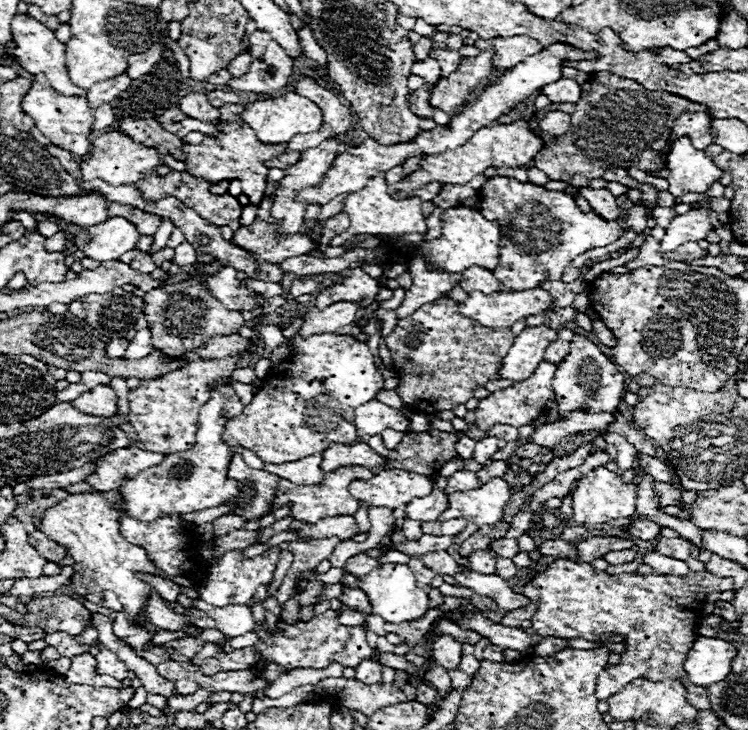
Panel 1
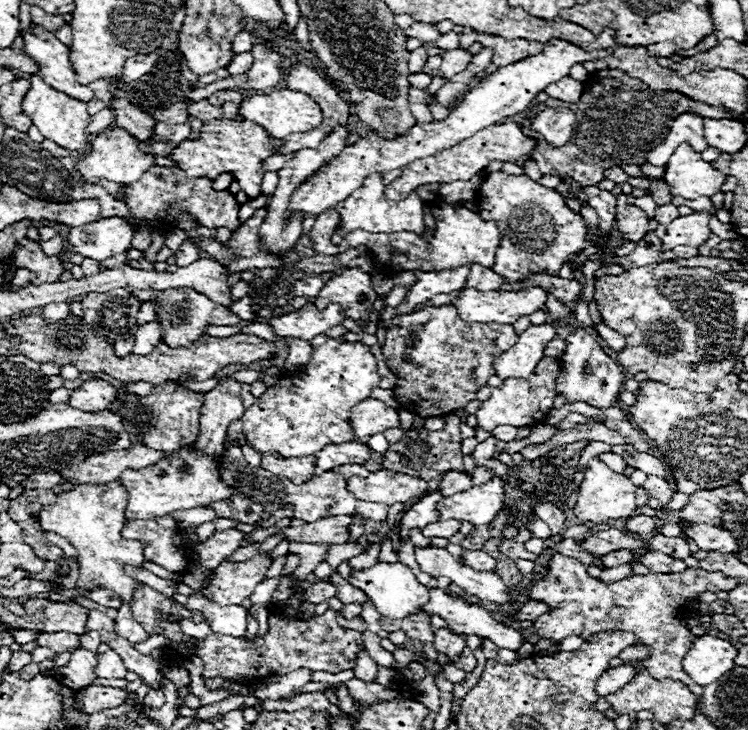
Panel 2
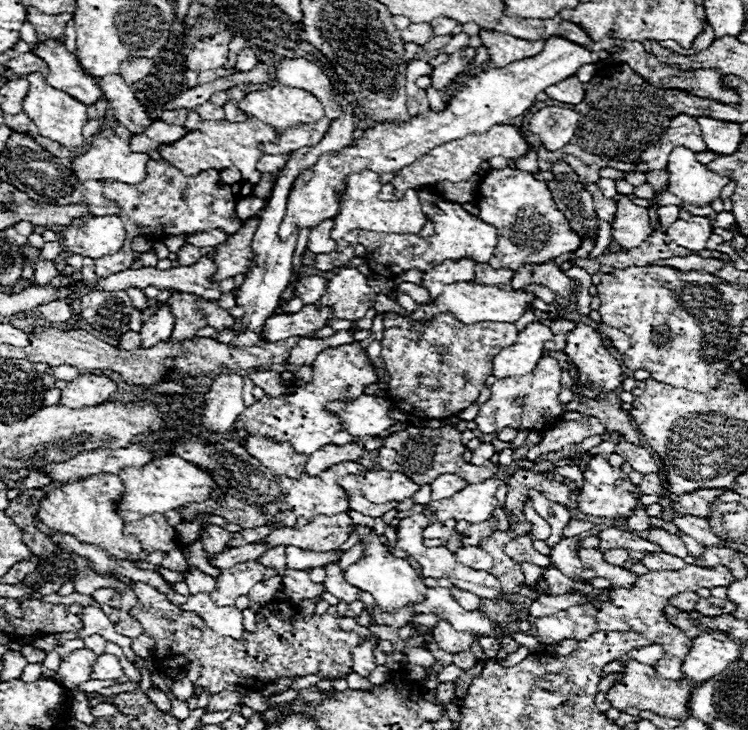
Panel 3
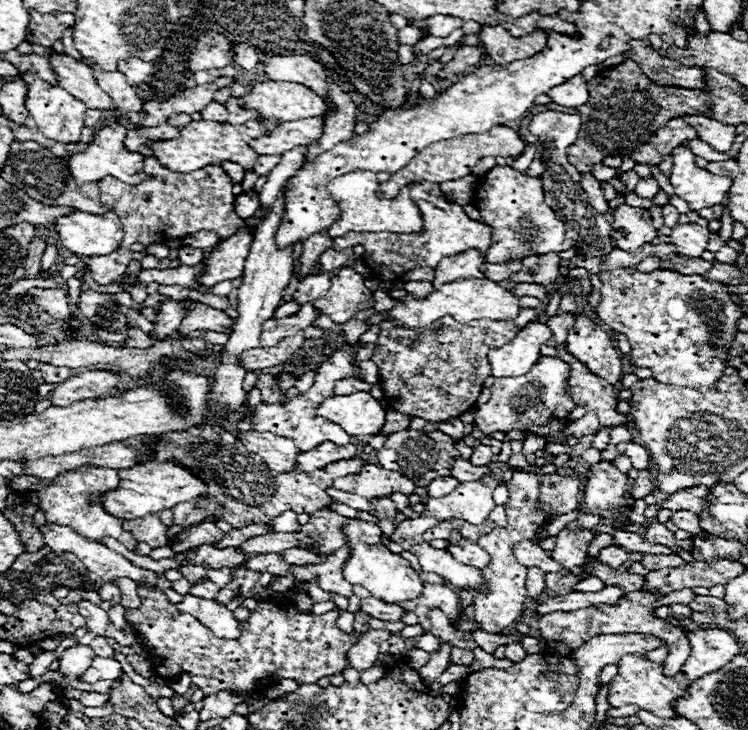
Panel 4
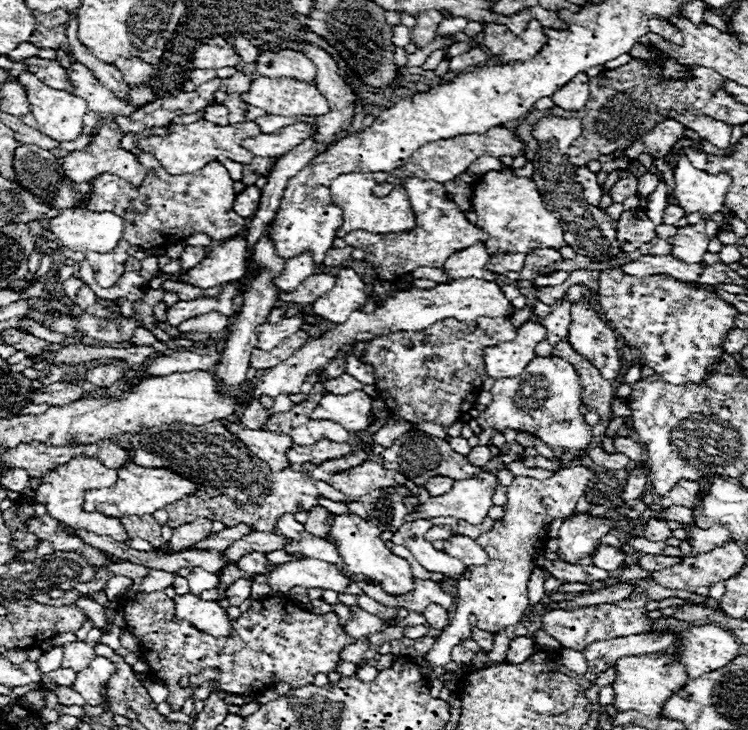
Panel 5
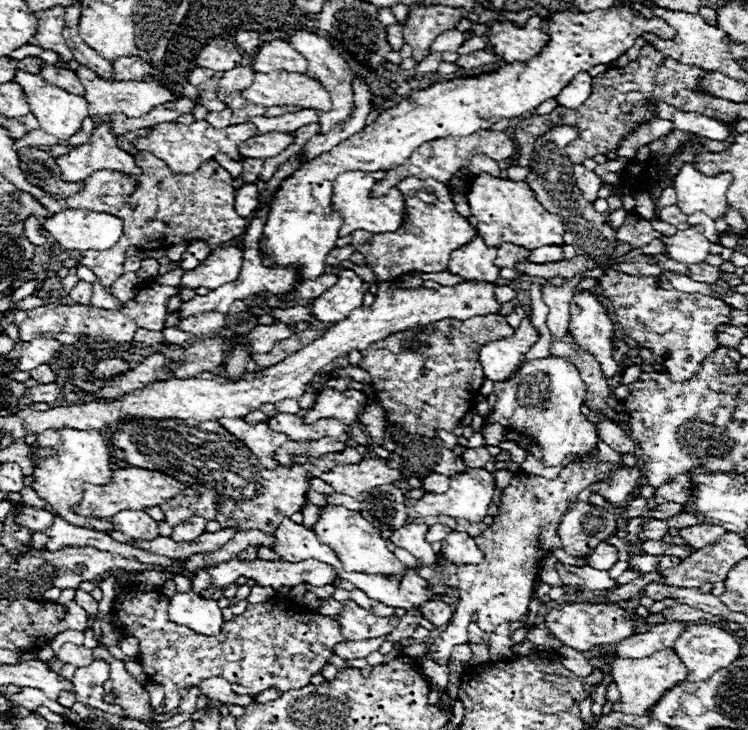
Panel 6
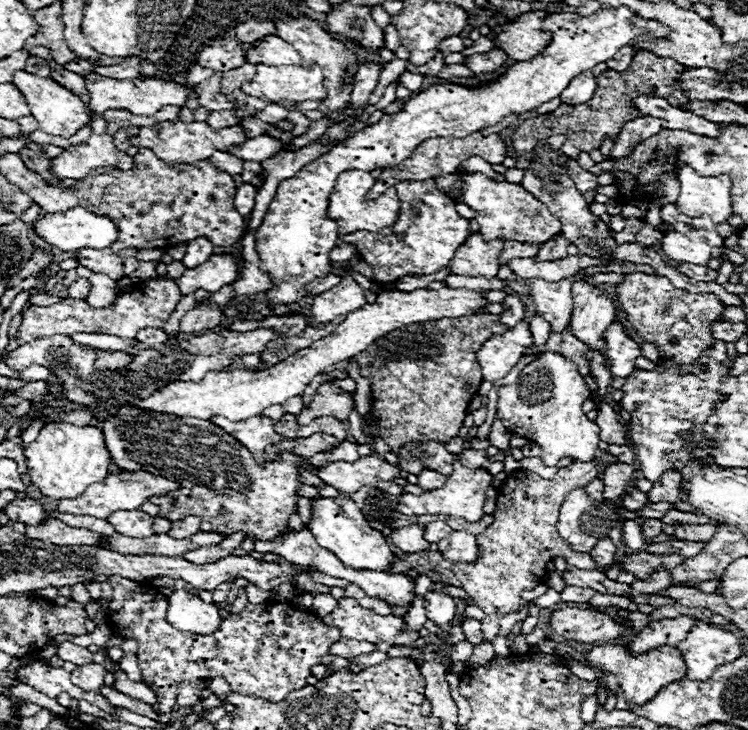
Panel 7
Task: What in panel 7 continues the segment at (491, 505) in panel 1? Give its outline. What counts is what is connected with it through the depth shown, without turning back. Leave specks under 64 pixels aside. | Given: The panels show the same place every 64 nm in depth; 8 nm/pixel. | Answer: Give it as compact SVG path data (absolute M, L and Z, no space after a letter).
M458 460L454 462L454 472L446 476L446 484L436 490L426 490L422 494L410 494L404 492L398 496L398 510L406 516L422 516L422 514L444 514L444 516L458 516L464 518L466 522L478 522L484 512L484 500L486 500L486 490L492 482L492 474L488 474L482 468L466 468Z

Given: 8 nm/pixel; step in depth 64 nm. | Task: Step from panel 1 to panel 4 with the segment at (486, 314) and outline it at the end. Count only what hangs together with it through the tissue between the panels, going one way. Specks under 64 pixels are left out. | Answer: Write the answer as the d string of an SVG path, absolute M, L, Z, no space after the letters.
M480 278L480 280L456 280L454 284L444 284L442 288L434 290L432 294L428 294L426 298L418 300L412 294L406 294L402 300L396 300L394 308L386 310L386 312L376 312L374 316L370 316L366 320L368 326L374 324L382 324L384 320L396 320L398 326L406 326L406 328L426 328L432 322L440 320L442 316L452 316L454 320L468 324L472 320L480 320L480 318L488 318L488 320L514 320L520 312L518 306L518 298L514 298L506 288L500 288L498 284L494 284L492 280Z

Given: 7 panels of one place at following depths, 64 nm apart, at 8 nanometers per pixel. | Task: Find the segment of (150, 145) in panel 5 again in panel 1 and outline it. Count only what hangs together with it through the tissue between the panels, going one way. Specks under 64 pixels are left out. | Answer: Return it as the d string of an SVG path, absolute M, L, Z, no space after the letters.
M216 122L220 134L216 136L204 136L200 144L184 144L184 164L186 172L192 176L204 178L212 184L220 180L240 180L244 194L250 198L250 202L260 204L264 190L266 190L266 174L268 168L264 166L266 160L280 156L286 152L286 144L262 144L256 136L256 132L248 124L234 124L234 122Z

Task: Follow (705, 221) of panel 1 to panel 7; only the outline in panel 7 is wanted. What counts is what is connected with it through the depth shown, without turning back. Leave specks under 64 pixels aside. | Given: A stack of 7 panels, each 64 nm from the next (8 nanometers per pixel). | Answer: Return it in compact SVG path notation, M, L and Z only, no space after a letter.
M694 228L688 232L664 232L662 250L670 260L688 264L706 266L712 258L712 248L708 246L704 232Z

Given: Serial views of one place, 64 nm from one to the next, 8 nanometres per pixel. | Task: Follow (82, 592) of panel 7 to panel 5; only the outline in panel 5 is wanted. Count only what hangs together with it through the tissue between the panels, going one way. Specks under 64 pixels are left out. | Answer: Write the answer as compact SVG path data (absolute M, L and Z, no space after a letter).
M80 596L80 598L76 600L76 604L78 604L78 608L82 608L82 612L86 614L86 618L94 624L94 628L104 630L104 626L106 626L106 616L104 616L104 608L102 608L98 602L94 602L92 598Z

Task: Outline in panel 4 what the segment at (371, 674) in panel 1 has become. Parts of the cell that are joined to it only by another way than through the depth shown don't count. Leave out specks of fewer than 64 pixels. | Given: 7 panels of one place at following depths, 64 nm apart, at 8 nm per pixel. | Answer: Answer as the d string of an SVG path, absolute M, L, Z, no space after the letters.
M370 630L358 636L358 644L354 644L350 652L346 652L346 660L350 660L350 666L354 666L356 670L366 670L374 666L378 658L378 646L390 636L392 636L390 630Z

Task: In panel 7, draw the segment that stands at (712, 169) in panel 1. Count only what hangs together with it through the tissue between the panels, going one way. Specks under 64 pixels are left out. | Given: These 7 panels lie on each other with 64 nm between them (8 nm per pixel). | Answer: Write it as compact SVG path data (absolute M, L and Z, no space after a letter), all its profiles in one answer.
M684 166L678 174L680 196L676 206L686 216L708 214L716 224L726 222L732 216L730 206L730 176L698 176L690 166Z

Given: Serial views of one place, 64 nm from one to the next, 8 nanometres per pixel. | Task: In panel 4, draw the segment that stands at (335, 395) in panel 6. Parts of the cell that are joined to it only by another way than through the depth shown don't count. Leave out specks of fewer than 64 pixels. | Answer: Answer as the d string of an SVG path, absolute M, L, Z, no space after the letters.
M356 392L350 396L328 396L316 408L316 416L340 424L350 436L362 436L376 434L384 426L386 410L368 392Z

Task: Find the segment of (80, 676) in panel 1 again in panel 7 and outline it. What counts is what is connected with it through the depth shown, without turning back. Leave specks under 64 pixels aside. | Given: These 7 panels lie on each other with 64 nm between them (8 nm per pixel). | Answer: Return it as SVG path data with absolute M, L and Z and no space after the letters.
M66 640L58 646L58 658L64 660L64 662L72 662L76 666L82 666L82 664L92 662L92 652L88 648L82 648L82 646L72 644L72 642Z

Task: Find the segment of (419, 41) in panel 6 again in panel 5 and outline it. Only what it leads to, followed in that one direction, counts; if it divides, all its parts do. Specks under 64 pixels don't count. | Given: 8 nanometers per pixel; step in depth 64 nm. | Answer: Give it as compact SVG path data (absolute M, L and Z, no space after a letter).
M422 12L422 16L416 16L416 24L410 28L410 42L416 44L418 48L428 46L436 38L438 24L442 18L448 18L450 12Z

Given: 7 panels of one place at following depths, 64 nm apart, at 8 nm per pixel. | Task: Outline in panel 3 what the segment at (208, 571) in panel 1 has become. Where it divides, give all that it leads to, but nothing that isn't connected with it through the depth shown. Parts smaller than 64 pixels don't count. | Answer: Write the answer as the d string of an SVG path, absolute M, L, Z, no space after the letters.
M248 560L222 570L222 576L216 580L216 590L210 594L210 598L220 606L232 606L238 596L248 596L254 584L262 582L264 570L266 568L256 564L256 560Z

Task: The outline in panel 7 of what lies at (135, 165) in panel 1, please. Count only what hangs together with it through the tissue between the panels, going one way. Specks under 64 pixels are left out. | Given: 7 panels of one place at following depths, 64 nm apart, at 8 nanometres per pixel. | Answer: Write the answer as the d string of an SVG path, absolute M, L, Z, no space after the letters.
M102 118L90 120L92 134L86 142L66 148L60 156L50 160L50 170L60 178L80 180L90 174L90 170L100 166L114 166L120 170L134 168L132 156L116 150L112 136L106 134L106 122Z

